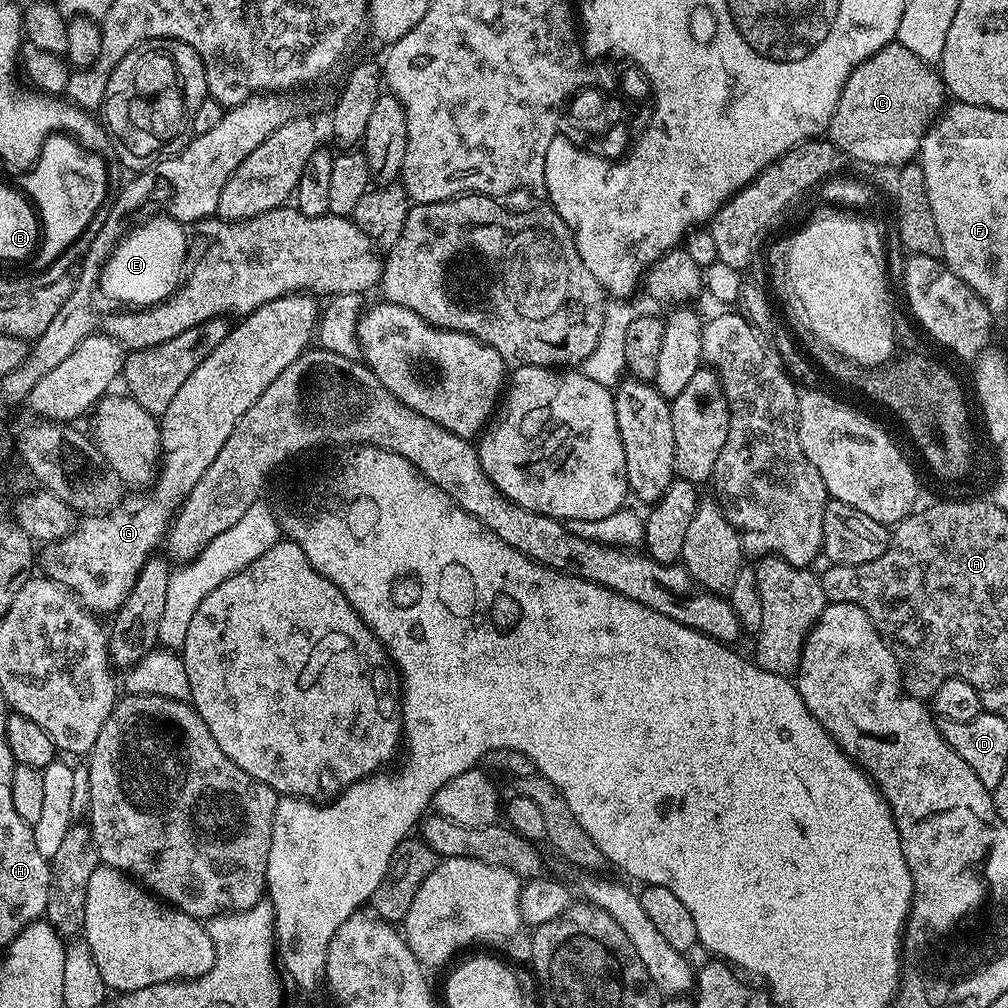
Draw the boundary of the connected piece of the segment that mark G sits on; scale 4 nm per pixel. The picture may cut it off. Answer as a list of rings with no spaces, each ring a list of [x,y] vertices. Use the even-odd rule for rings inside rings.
[[[293,294],[283,296],[269,304],[263,304],[258,310],[249,312],[247,316],[239,321],[240,324],[229,331],[228,337],[216,347],[182,382],[178,389],[178,394],[170,401],[170,406],[166,406],[163,416],[159,417],[160,425],[160,459],[158,461],[158,471],[154,481],[153,488],[147,494],[128,494],[120,501],[117,508],[113,508],[107,514],[99,516],[89,515],[77,523],[74,531],[66,538],[49,543],[44,552],[43,575],[48,579],[58,582],[63,588],[68,588],[75,592],[81,604],[93,614],[108,612],[115,614],[126,602],[142,566],[148,560],[148,557],[161,547],[166,533],[170,527],[170,521],[174,513],[179,509],[185,496],[194,490],[198,478],[206,474],[206,469],[210,467],[210,462],[218,458],[218,450],[226,446],[226,438],[238,426],[242,414],[254,406],[254,402],[313,343],[314,333],[318,328],[318,304],[317,301],[308,294]]]

